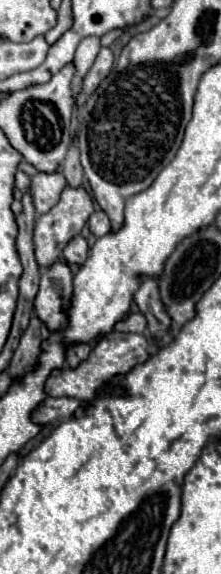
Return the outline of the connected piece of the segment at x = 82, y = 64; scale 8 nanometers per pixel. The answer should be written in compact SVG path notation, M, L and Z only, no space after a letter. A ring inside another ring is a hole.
M85 37L77 51L75 51L75 77L73 77L73 93L77 93L81 89L81 81L85 77L85 73L91 69L97 53L99 53L101 45L99 45L99 37Z

